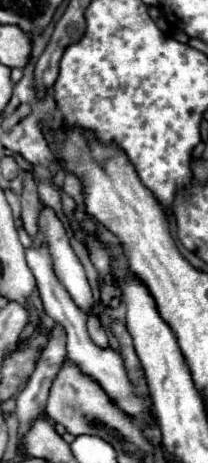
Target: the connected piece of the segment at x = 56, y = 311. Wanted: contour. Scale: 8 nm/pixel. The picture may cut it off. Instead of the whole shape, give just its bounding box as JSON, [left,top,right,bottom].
[26,249,152,419]

